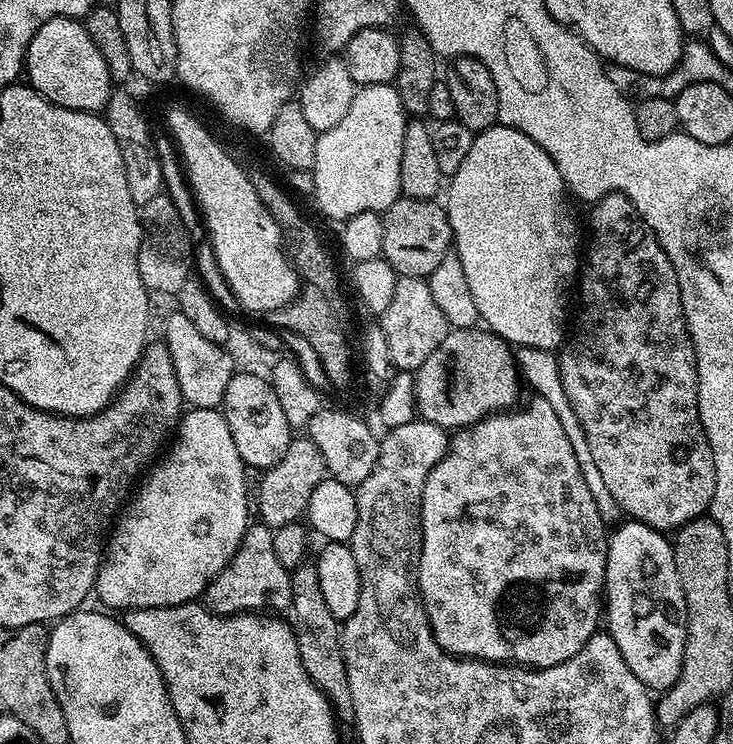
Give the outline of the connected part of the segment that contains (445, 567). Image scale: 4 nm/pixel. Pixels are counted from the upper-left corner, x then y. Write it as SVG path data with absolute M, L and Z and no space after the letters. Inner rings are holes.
M539 394L531 398L533 400L525 408L494 412L468 428L459 429L448 441L448 453L437 462L434 470L430 470L420 503L422 546L420 561L416 563L416 586L426 610L426 618L432 627L432 637L444 652L469 660L487 660L494 664L511 662L522 668L549 668L574 658L574 654L578 654L578 650L582 650L582 646L586 646L586 642L590 642L590 638L601 627L608 536L606 522L594 502L594 494L590 494L586 487L586 478L582 478L578 458L570 441L566 439L562 422L558 422L558 414L554 414L554 409L550 407L550 402L546 402L546 398Z

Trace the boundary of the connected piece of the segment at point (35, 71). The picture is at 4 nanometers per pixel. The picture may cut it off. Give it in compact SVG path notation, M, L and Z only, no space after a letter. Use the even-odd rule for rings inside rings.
M70 16L50 18L30 38L30 46L24 55L24 72L27 83L51 104L57 104L79 112L95 112L107 109L108 100L114 94L114 85L98 54L98 46L90 38L79 19Z

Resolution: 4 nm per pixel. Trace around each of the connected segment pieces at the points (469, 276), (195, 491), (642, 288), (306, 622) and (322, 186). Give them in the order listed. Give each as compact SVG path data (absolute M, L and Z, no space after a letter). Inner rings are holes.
M497 122L491 128L485 128L484 131L473 135L472 145L466 154L466 159L462 161L462 166L458 166L458 170L447 181L446 196L447 192L446 211L452 227L454 254L462 262L466 283L470 285L470 294L474 294L474 303L478 305L478 314L481 321L486 325L487 331L496 333L507 344L513 346L537 348L547 352L559 349L566 340L564 319L568 316L568 291L571 288L573 291L578 280L578 273L582 268L582 248L580 252L580 228L582 232L582 224L581 221L580 224L576 221L576 216L572 213L573 201L570 199L568 186L564 183L558 166L554 166L554 158L550 158L550 154L546 154L546 150L542 150L542 146L538 146L538 142L534 142L534 138L526 138L526 134L522 134L518 129Z
M189 407L181 415L171 444L168 457L161 464L151 465L152 473L150 468L143 477L140 493L131 497L132 505L130 500L111 529L94 589L95 599L100 599L105 609L161 608L199 601L209 580L234 558L246 534L250 523L250 488L248 492L248 480L244 477L246 465L238 454L238 446L234 446L223 411Z
M612 192L609 196L591 205L586 220L586 228L592 231L592 249L587 249L586 263L578 280L578 292L584 299L584 312L592 320L600 320L597 328L580 328L576 337L569 339L559 349L558 359L562 386L566 386L566 398L570 398L570 406L574 406L574 414L578 414L578 422L582 422L582 430L586 434L586 442L590 445L590 455L602 473L602 482L606 482L606 490L610 490L610 498L614 498L617 509L625 517L642 522L651 528L675 530L686 522L697 520L712 507L714 490L716 489L716 471L714 470L714 454L710 450L710 442L706 438L706 430L702 426L702 418L698 410L698 374L696 373L696 355L692 349L692 335L688 332L688 323L682 310L682 298L678 290L676 268L670 262L664 247L656 241L656 235L646 226L640 212L621 192Z
M315 563L299 564L297 568L291 569L291 574L290 623L292 633L296 635L302 664L306 666L306 674L310 674L310 682L314 682L314 686L318 686L318 690L322 690L322 694L326 694L326 698L332 703L337 717L341 721L351 721L354 717L354 706L350 698L350 682L346 674L346 662L340 645L341 621L336 620L334 614L330 614L330 609L326 606L318 582L318 570Z
M392 84L366 86L357 91L350 110L342 117L342 122L316 137L316 157L311 168L314 176L314 200L316 204L335 222L349 220L354 214L363 212L384 213L393 202L401 199L400 171L402 170L402 138L406 113L402 98Z

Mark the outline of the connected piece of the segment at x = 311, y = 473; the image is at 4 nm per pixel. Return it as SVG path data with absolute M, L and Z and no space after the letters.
M300 434L290 442L282 462L267 469L261 476L264 477L260 480L260 489L254 492L254 508L260 511L259 519L275 530L297 523L307 513L310 494L314 494L314 486L326 479L326 469L318 446L314 446L307 435Z

